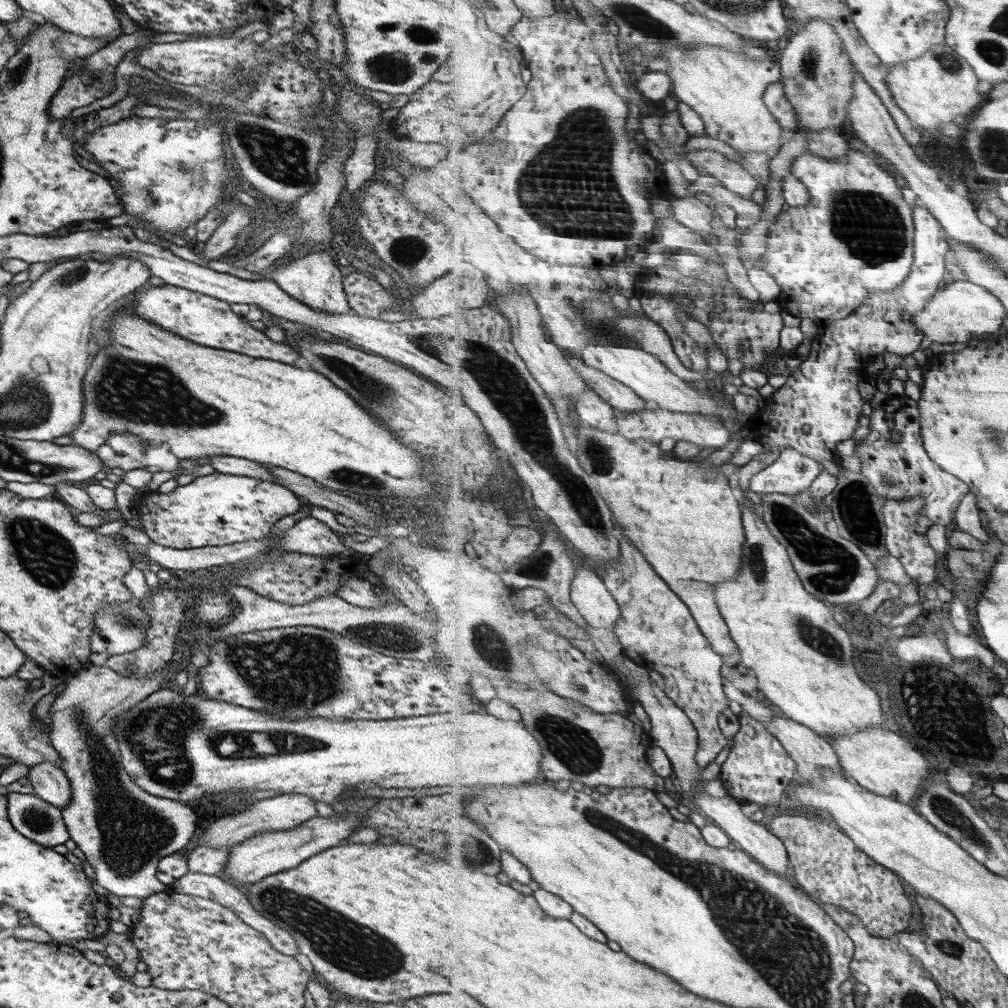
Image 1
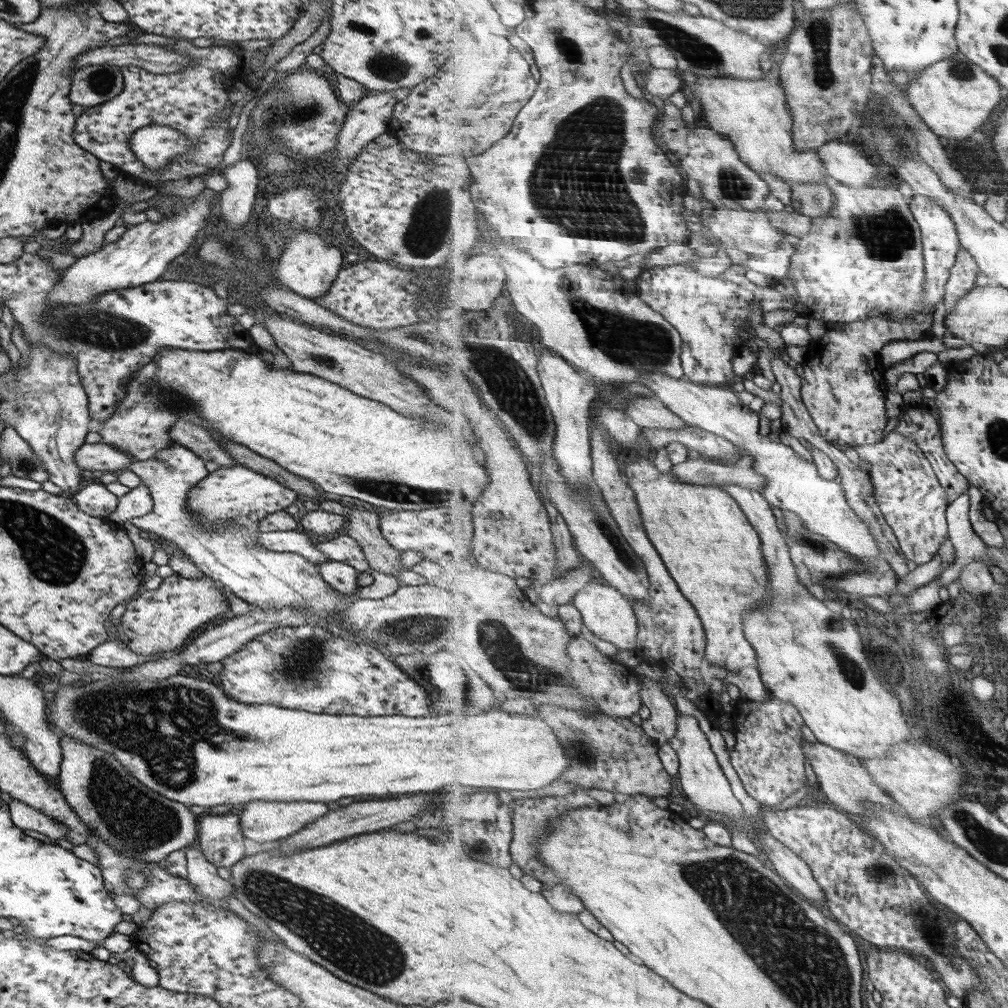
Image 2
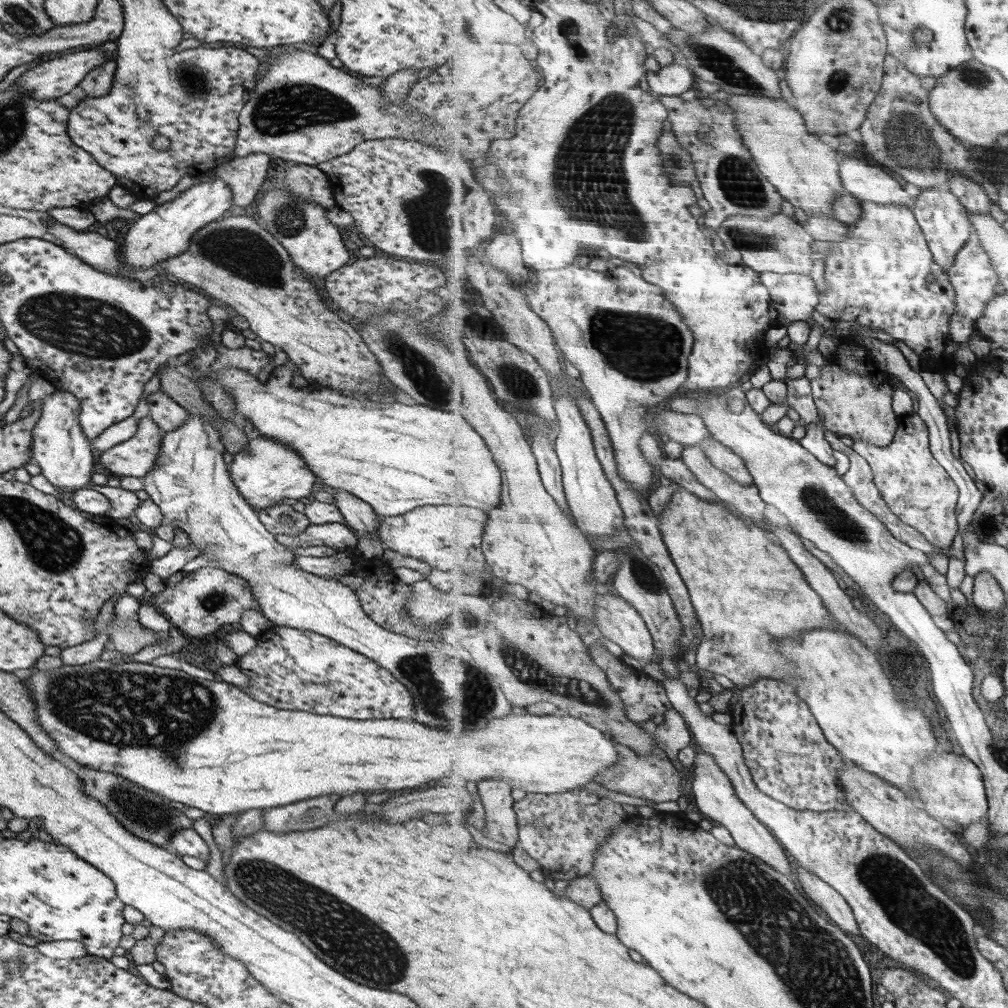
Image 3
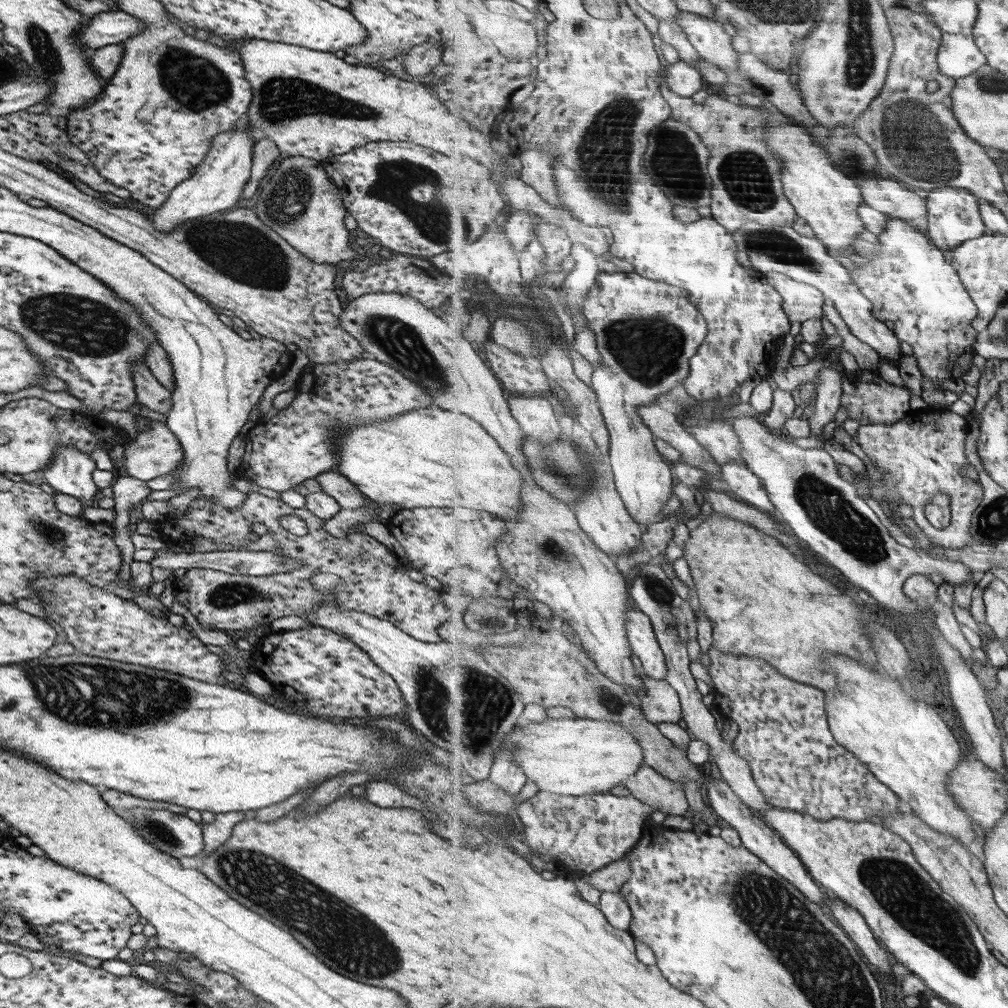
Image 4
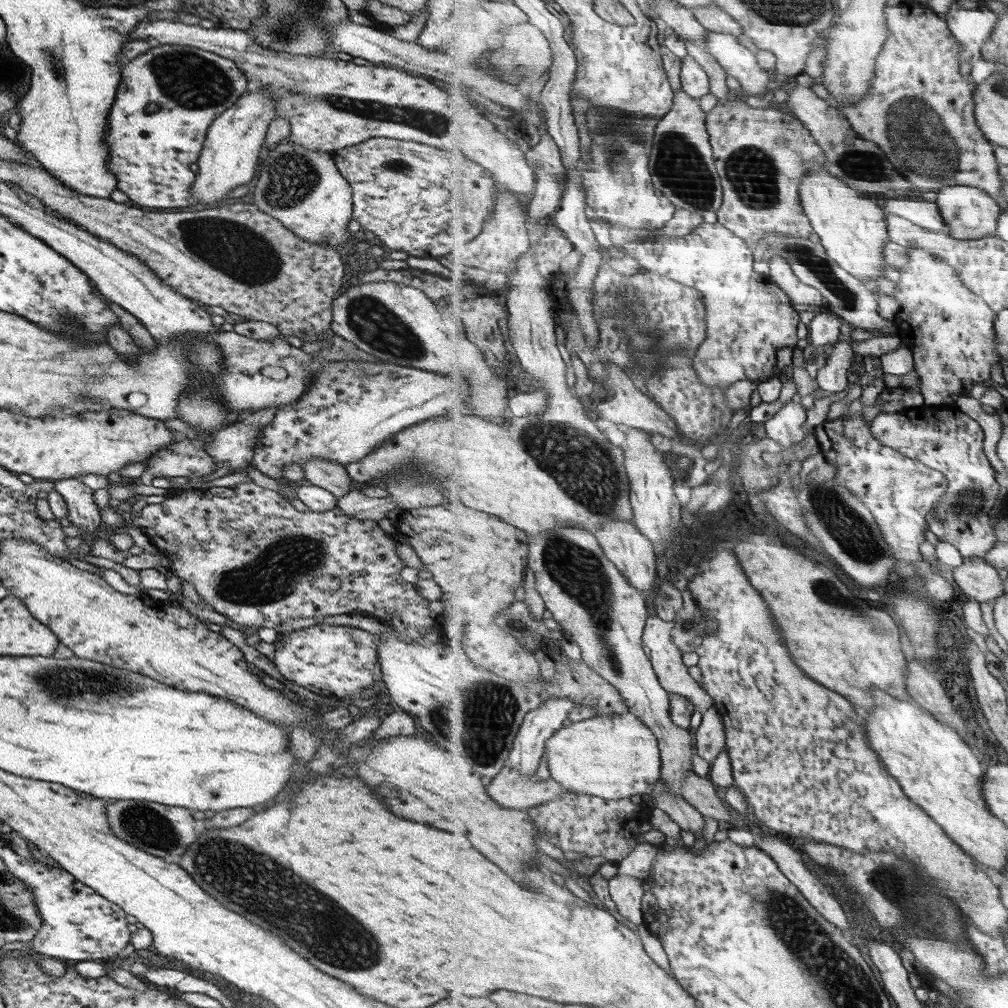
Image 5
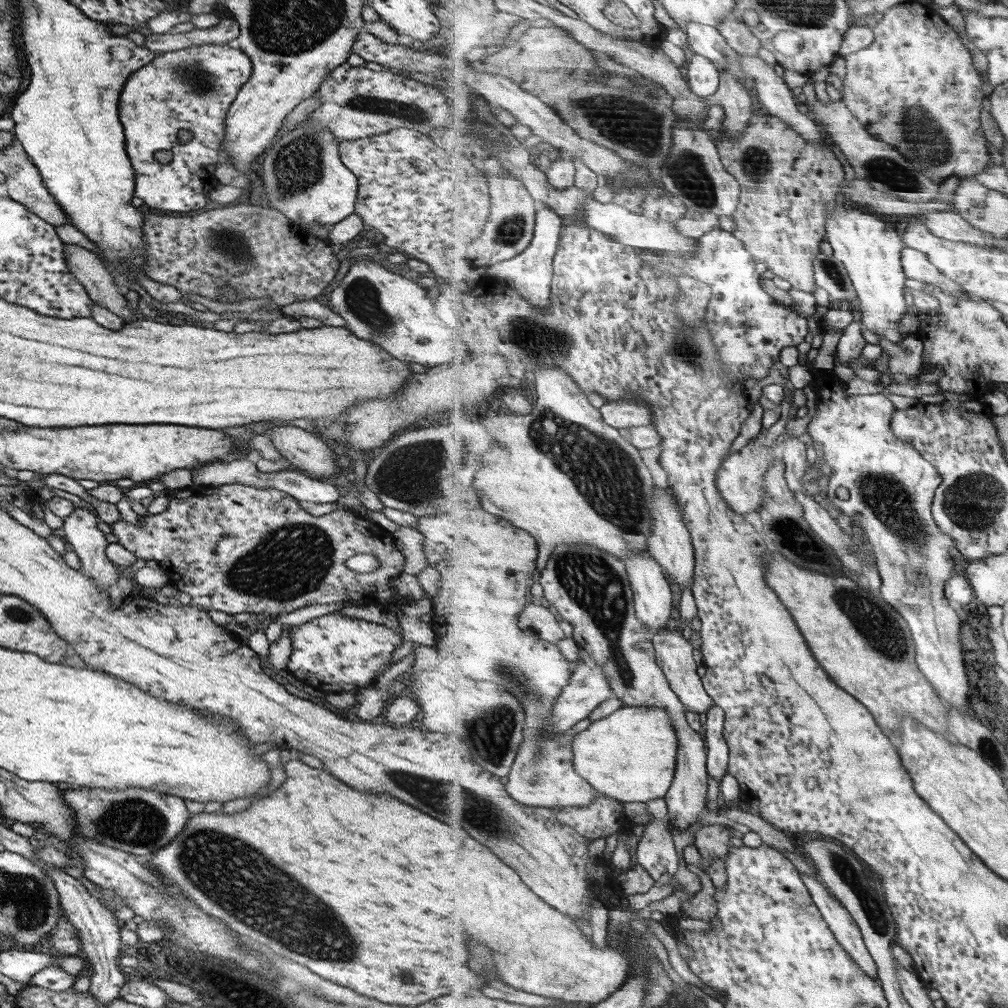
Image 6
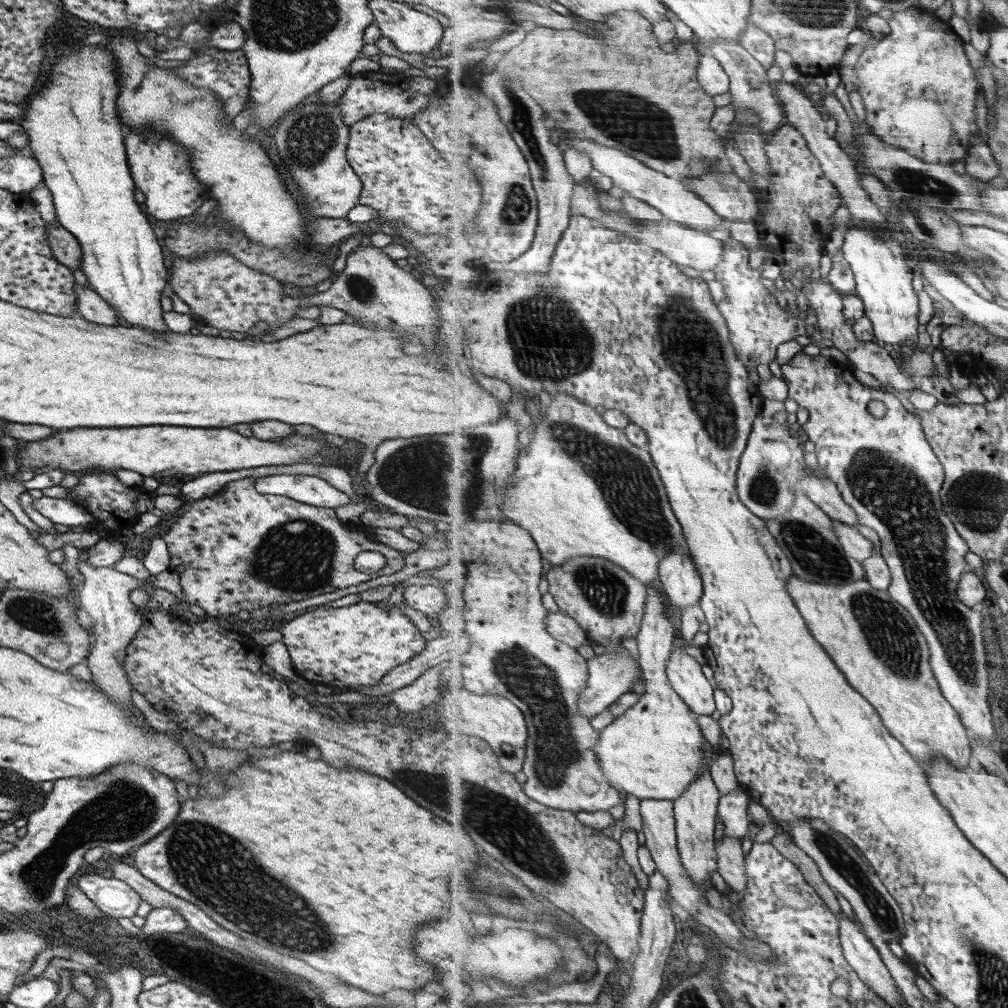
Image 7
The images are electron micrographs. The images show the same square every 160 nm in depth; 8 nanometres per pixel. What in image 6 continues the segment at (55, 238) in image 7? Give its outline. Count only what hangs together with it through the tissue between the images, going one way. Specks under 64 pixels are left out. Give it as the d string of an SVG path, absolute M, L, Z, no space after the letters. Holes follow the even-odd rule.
M66 243L62 251L68 271L83 286L93 303L110 310L125 323L141 317L128 309L124 291L113 283L113 277L93 253L81 246Z

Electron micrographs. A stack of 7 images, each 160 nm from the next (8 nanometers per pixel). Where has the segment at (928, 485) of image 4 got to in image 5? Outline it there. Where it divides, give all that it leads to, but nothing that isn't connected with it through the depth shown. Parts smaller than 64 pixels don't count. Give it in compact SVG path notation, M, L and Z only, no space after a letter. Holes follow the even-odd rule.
M945 404L921 405L902 411L888 413L886 410L879 414L872 421L872 430L875 438L878 438L884 445L906 454L909 458L925 463L928 467L937 469L948 478L949 488L943 500L937 503L937 515L930 515L927 518L929 528L940 541L954 544L965 558L987 557L987 553L995 548L999 541L991 521L991 510L999 500L1001 483L996 479L996 471L991 466L987 454L985 454L985 434L977 420L967 416L965 412Z

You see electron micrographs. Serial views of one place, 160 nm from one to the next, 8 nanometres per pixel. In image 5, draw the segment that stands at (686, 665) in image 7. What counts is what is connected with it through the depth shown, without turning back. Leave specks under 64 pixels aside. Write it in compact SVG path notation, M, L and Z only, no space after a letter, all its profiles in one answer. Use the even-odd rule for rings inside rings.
M651 616L647 619L645 633L643 633L644 644L650 650L651 662L654 664L662 685L672 694L680 694L687 697L697 707L697 710L704 713L707 709L713 707L714 698L703 686L699 686L695 682L695 678L689 674L689 667L685 666L685 654L681 653L679 644L675 642L674 630L673 623L665 622L659 616Z

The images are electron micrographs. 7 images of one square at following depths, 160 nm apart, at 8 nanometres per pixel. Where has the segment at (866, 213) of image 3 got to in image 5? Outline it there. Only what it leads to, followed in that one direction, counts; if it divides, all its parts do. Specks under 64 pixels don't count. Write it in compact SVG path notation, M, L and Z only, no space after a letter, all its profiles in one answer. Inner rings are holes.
M909 248L909 250L910 263L897 268L901 279L897 283L897 291L890 296L899 303L899 309L893 314L894 322L905 344L914 352L915 371L921 380L921 385L917 388L925 397L926 404L952 406L953 394L961 395L965 390L971 390L971 386L976 382L991 380L993 366L1001 362L996 347L998 334L995 330L995 321L998 320L998 312L965 286L957 271L943 262L937 254L922 248Z

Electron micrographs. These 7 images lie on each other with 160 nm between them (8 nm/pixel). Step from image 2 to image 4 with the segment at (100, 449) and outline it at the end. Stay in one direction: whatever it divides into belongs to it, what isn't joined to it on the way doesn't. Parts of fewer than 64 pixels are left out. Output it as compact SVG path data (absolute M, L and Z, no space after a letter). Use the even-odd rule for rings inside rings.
M146 418L146 426L137 428L133 439L123 443L123 468L125 474L137 480L147 481L164 474L173 474L182 465L183 451L175 435L166 427L165 423Z

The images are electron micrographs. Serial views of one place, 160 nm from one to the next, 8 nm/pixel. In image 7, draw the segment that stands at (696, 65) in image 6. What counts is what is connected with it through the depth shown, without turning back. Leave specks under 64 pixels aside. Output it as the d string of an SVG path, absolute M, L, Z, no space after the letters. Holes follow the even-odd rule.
M702 53L697 72L699 84L712 97L730 92L730 78L722 62L712 54Z

